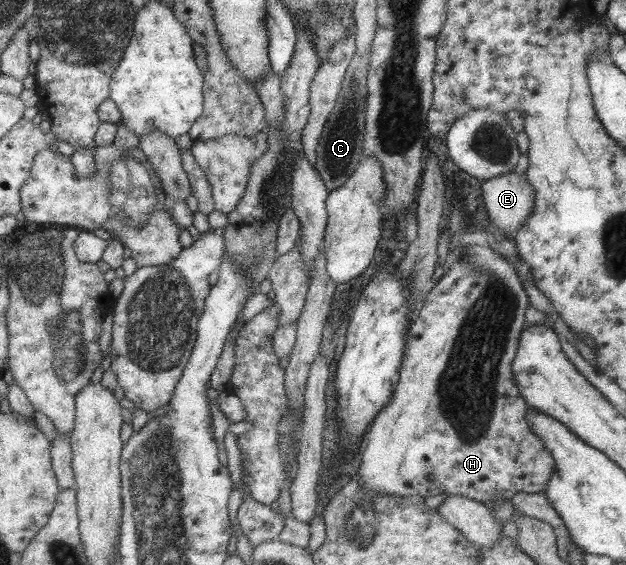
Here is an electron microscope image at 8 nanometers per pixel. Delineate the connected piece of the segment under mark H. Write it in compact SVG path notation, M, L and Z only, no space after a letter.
M477 244L468 246L468 248L464 250L464 254L458 255L458 260L456 260L456 262L448 268L448 272L444 274L440 280L438 280L434 287L432 287L431 291L427 291L423 306L419 311L419 317L416 317L416 319L411 321L410 330L407 332L406 341L404 341L403 357L400 359L399 379L396 382L394 391L392 392L392 397L388 400L388 404L386 404L386 406L384 406L384 408L376 414L376 419L374 419L372 424L370 424L369 431L364 437L366 439L366 448L363 453L360 453L360 465L357 473L360 476L360 482L368 488L368 494L372 495L376 501L380 502L384 499L384 495L386 494L388 494L388 496L412 496L418 494L420 497L427 498L432 495L440 495L440 493L447 493L448 495L458 494L468 498L474 498L476 501L486 503L488 501L494 501L494 498L504 498L504 500L509 500L517 491L523 491L524 493L540 493L546 489L548 478L552 476L552 470L556 468L556 461L552 459L552 455L550 455L550 453L546 450L546 447L544 447L544 441L542 441L542 439L538 439L538 437L532 433L532 429L528 427L528 421L524 419L524 414L528 412L528 405L523 400L519 387L516 386L515 373L512 370L512 360L515 359L516 347L519 347L520 331L522 331L522 327L525 327L522 323L525 323L524 311L526 311L526 305L528 305L526 293L524 293L524 289L522 289L522 285L520 285L520 279L518 279L518 275L516 275L516 271L514 271L512 264L506 262L500 254L495 253L489 246L484 247Z

